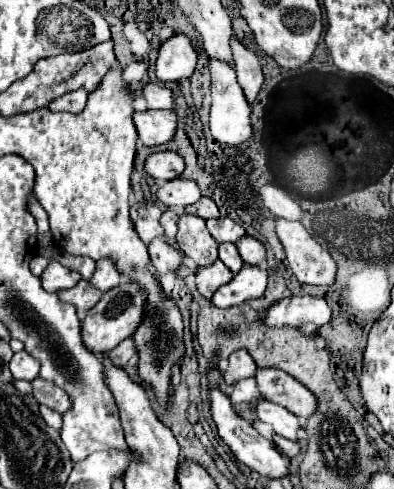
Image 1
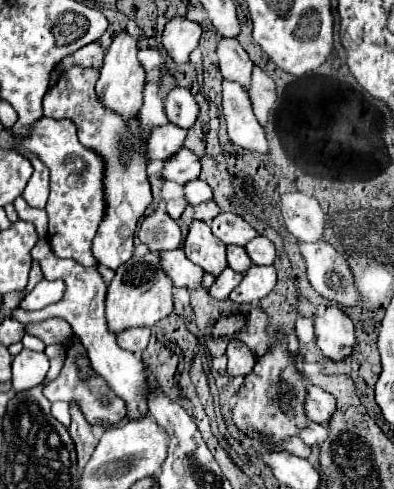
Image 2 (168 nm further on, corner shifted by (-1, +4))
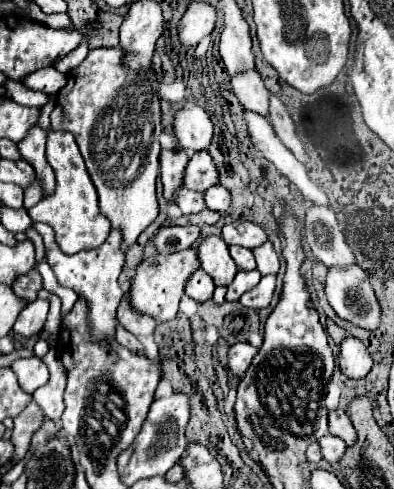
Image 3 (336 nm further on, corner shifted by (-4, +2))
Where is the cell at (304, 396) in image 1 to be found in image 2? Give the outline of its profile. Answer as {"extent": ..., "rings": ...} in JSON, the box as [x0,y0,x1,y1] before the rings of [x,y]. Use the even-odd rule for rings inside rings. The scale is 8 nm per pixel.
{"extent":[305,385,335,423],"rings":[[[307,385],[305,415],[315,423],[327,423],[335,411],[335,399],[317,385]]]}

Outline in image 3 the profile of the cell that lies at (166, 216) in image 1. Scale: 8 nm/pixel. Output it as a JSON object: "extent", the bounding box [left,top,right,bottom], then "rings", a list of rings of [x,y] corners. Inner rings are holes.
{"extent":[176,189,206,215],"rings":[[[182,189],[178,199],[176,199],[176,205],[182,209],[184,215],[190,215],[190,213],[200,213],[206,205],[204,205],[204,193],[198,193],[198,191],[192,191],[192,189]]]}

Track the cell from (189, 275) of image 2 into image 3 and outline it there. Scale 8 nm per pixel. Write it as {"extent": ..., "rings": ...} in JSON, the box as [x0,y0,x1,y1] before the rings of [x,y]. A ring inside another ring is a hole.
{"extent":[186,269,214,303],"rings":[[[198,269],[190,281],[186,283],[186,295],[204,303],[204,301],[210,301],[212,295],[214,295],[214,281],[212,277],[208,277],[208,273],[204,273],[202,269]]]}

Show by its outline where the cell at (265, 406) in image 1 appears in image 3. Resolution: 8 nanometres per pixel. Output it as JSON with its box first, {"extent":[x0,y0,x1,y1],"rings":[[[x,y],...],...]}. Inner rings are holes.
{"extent":[318,435,346,467],"rings":[[[326,435],[326,437],[322,437],[318,443],[320,443],[320,447],[322,447],[322,455],[324,455],[324,459],[326,459],[330,465],[336,467],[336,465],[340,463],[340,459],[344,457],[344,451],[346,451],[344,441],[342,441],[340,437]]]}

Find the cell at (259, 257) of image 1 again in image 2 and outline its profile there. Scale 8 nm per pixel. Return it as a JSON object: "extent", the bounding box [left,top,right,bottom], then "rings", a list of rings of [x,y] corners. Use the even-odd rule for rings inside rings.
{"extent":[245,237,275,265],"rings":[[[255,237],[245,245],[251,261],[255,265],[273,265],[275,261],[275,247],[267,237]]]}

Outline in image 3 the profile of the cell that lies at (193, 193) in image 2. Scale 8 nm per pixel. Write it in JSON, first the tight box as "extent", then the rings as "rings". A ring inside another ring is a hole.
{"extent":[204,185,232,215],"rings":[[[222,185],[210,187],[210,189],[204,193],[204,199],[206,199],[206,207],[212,209],[212,211],[218,211],[220,215],[224,215],[224,213],[228,211],[230,201],[232,201],[230,191],[228,191],[226,187],[222,187]]]}

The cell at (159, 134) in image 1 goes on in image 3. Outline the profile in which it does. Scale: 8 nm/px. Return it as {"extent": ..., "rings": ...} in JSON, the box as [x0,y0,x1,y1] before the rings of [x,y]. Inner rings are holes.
{"extent":[160,149,188,201],"rings":[[[184,149],[180,151],[162,151],[160,155],[160,181],[164,185],[164,199],[174,201],[176,191],[184,187],[184,169],[188,157]]]}

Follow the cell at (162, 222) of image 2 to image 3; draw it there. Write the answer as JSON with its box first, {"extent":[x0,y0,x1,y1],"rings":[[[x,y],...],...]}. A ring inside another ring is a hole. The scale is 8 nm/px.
{"extent":[154,225,200,253],"rings":[[[188,225],[188,227],[162,227],[156,231],[154,243],[158,253],[174,253],[184,251],[192,247],[194,241],[200,237],[200,227]]]}

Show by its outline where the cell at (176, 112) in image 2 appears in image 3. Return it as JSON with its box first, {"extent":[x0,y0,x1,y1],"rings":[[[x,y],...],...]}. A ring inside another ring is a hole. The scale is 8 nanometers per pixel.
{"extent":[174,103,214,151],"rings":[[[186,103],[174,115],[174,133],[180,147],[188,151],[204,151],[212,143],[214,127],[202,107],[198,107],[196,103]]]}

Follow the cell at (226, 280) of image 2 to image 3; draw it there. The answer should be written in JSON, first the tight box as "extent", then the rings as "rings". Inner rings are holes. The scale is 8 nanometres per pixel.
{"extent":[226,269,260,301],"rings":[[[254,269],[254,271],[238,271],[238,275],[234,277],[232,285],[228,287],[228,293],[226,293],[226,301],[238,301],[246,291],[254,289],[260,281],[260,273]]]}

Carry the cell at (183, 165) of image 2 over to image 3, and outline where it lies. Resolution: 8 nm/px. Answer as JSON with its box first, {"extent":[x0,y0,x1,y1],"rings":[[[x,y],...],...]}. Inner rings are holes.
{"extent":[184,151,220,193],"rings":[[[198,151],[186,167],[184,185],[188,189],[204,193],[206,189],[210,189],[212,185],[218,185],[218,183],[220,183],[220,173],[218,173],[216,163],[212,161],[212,157],[206,151]]]}

